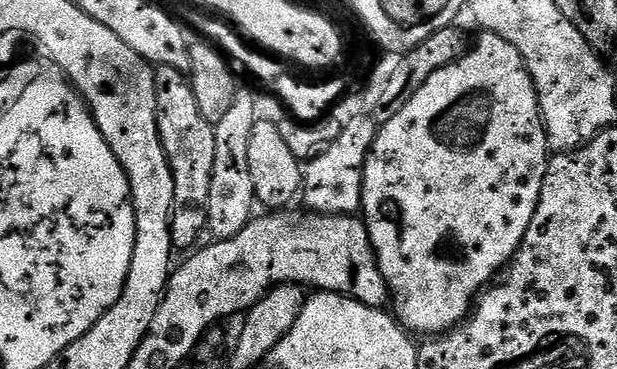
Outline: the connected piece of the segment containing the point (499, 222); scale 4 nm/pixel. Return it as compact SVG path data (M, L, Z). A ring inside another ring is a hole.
M489 32L479 35L475 46L473 43L472 48L467 49L465 54L447 61L444 68L432 72L432 76L424 80L424 88L420 88L416 96L412 96L412 100L404 104L404 108L400 108L400 113L392 116L392 120L379 125L376 140L366 157L360 214L368 228L368 236L372 240L374 255L378 258L378 267L386 281L392 306L394 302L393 313L397 321L415 335L437 336L461 326L466 321L478 295L509 267L514 253L520 248L532 224L532 216L536 216L536 208L542 195L548 161L548 139L546 125L542 123L538 90L534 87L525 60L520 56L520 52L516 52L516 48L512 48L512 44L508 44L508 40Z

